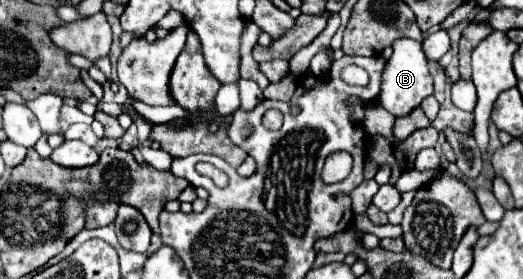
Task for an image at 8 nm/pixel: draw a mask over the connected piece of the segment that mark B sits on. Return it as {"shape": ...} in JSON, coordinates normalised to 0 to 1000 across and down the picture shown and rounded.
{"shape":[[[761,140],[750,161],[753,190],[738,219],[738,240],[730,254],[730,312],[727,312],[727,369],[738,398],[746,398],[753,419],[780,412],[792,384],[803,376],[803,362],[818,341],[826,341],[826,276],[822,276],[822,233],[818,211],[807,190],[807,161],[788,140]]]}

